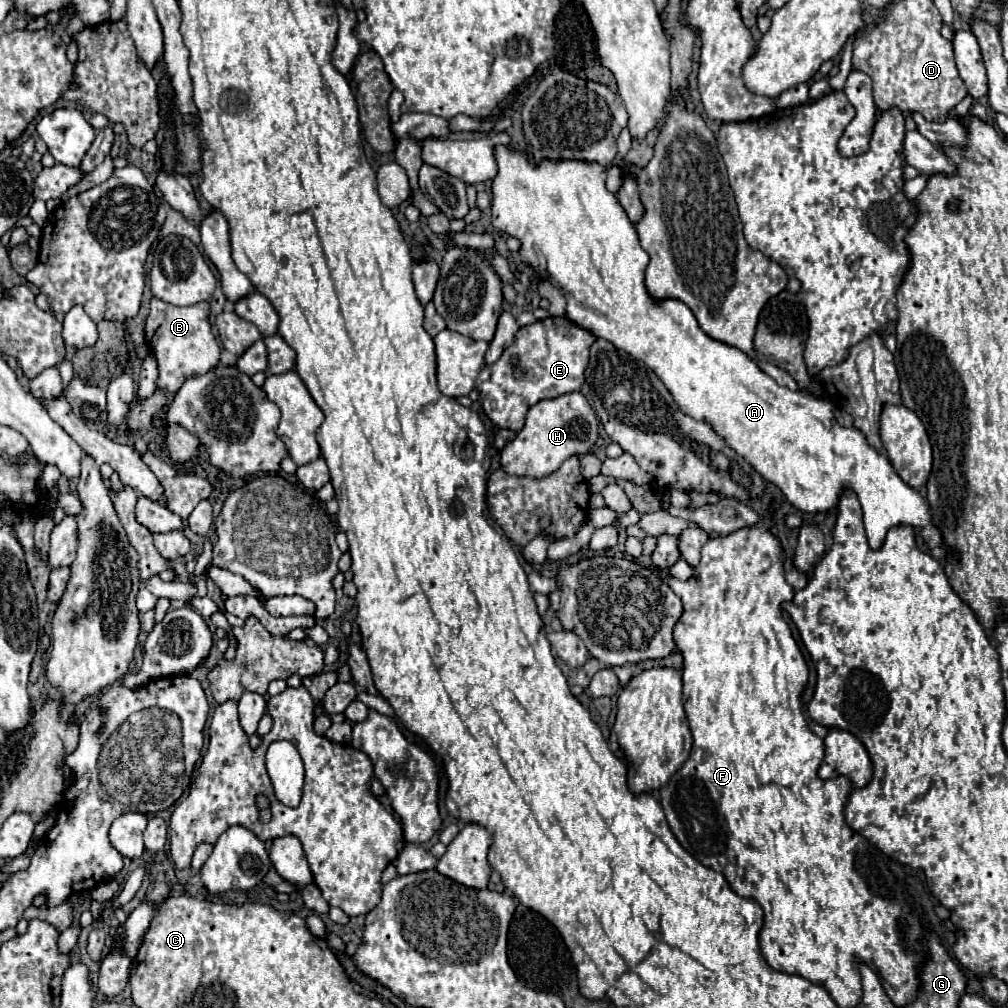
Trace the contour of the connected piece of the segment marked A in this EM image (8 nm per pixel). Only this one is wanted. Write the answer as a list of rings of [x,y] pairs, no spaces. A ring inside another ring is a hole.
[[[501,145],[495,149],[495,157],[497,157],[497,163],[499,163],[499,173],[497,173],[497,177],[493,179],[493,187],[491,187],[491,191],[493,191],[493,225],[495,225],[497,229],[501,229],[501,231],[505,231],[505,233],[509,233],[509,235],[521,239],[521,259],[523,259],[527,265],[531,265],[541,277],[545,277],[545,279],[549,279],[553,285],[559,285],[559,287],[561,287],[561,291],[565,293],[565,299],[567,299],[567,317],[569,317],[573,323],[577,323],[579,327],[591,331],[595,337],[613,343],[617,349],[621,349],[621,351],[633,355],[635,359],[643,361],[649,369],[653,369],[655,375],[665,383],[665,387],[669,389],[669,393],[673,395],[673,399],[679,403],[679,407],[681,407],[683,413],[687,413],[687,415],[691,415],[691,417],[695,417],[695,419],[703,419],[703,421],[711,423],[713,429],[725,439],[725,443],[727,443],[735,453],[739,453],[747,463],[751,463],[769,483],[777,485],[777,487],[781,489],[781,493],[791,501],[791,505],[797,507],[799,511],[807,511],[807,513],[827,513],[827,511],[833,511],[833,509],[837,509],[837,505],[839,505],[843,493],[845,493],[845,491],[853,491],[853,493],[859,497],[859,503],[861,503],[861,507],[863,507],[863,523],[865,523],[869,547],[871,547],[873,551],[881,549],[881,545],[883,545],[883,541],[885,541],[885,535],[887,535],[887,531],[889,531],[891,527],[907,525],[907,527],[913,527],[915,531],[919,531],[919,535],[921,535],[921,539],[925,541],[925,545],[927,545],[927,549],[929,549],[929,553],[931,553],[933,559],[939,559],[939,561],[947,559],[947,553],[951,553],[951,551],[949,551],[949,547],[945,547],[945,541],[941,539],[941,533],[937,531],[937,527],[933,527],[933,517],[931,517],[931,511],[929,511],[929,503],[921,497],[921,493],[919,493],[917,489],[909,487],[909,485],[895,473],[895,469],[893,469],[889,457],[877,453],[877,451],[867,443],[867,439],[865,439],[865,435],[863,435],[861,431],[857,431],[855,427],[847,429],[847,427],[841,427],[839,423],[835,423],[833,405],[831,405],[829,401],[817,399],[817,397],[807,395],[807,393],[803,393],[803,391],[791,391],[791,389],[787,389],[787,387],[777,385],[777,383],[775,383],[769,375],[765,375],[743,351],[739,351],[739,349],[735,349],[735,347],[729,347],[729,345],[725,345],[725,343],[719,343],[719,341],[707,337],[707,335],[701,331],[701,327],[699,327],[695,315],[691,313],[691,309],[689,309],[685,303],[681,303],[681,301],[677,301],[677,299],[653,301],[653,299],[649,297],[649,293],[647,293],[647,289],[645,289],[645,267],[649,265],[649,255],[647,255],[645,249],[639,245],[637,231],[635,231],[633,223],[629,221],[627,213],[625,213],[623,207],[617,203],[615,195],[609,193],[609,191],[605,189],[605,177],[607,177],[605,167],[601,167],[601,165],[597,165],[597,163],[583,163],[583,161],[561,161],[561,163],[557,163],[557,165],[551,163],[551,161],[543,161],[541,165],[533,165],[527,157],[523,157],[523,155],[519,155],[519,153],[513,153],[509,147],[501,147]]]

